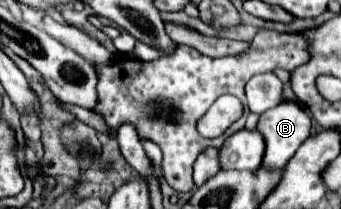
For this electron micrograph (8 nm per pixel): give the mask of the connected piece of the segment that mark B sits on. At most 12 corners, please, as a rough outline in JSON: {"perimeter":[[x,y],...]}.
{"perimeter":[[296,102],[260,114],[262,166],[282,170],[310,136]]}

